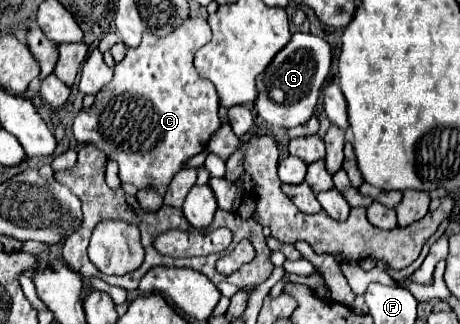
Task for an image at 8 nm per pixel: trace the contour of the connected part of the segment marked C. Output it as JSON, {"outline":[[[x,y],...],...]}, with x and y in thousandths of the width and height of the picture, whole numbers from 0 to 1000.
{"outline":[[[404,52],[396,77],[387,77],[370,108],[343,120],[330,102],[309,114],[304,145],[278,151],[274,176],[248,207],[248,238],[226,275],[213,281],[209,312],[196,336],[178,336],[157,386],[161,429],[170,448],[209,448],[230,485],[248,491],[261,515],[261,559],[287,565],[300,583],[335,577],[348,602],[365,577],[365,559],[400,522],[404,497],[422,478],[439,472],[461,423],[461,410],[478,392],[474,367],[474,293],[465,262],[452,244],[439,244],[422,201],[422,164],[457,127],[457,83],[443,52]]]}

